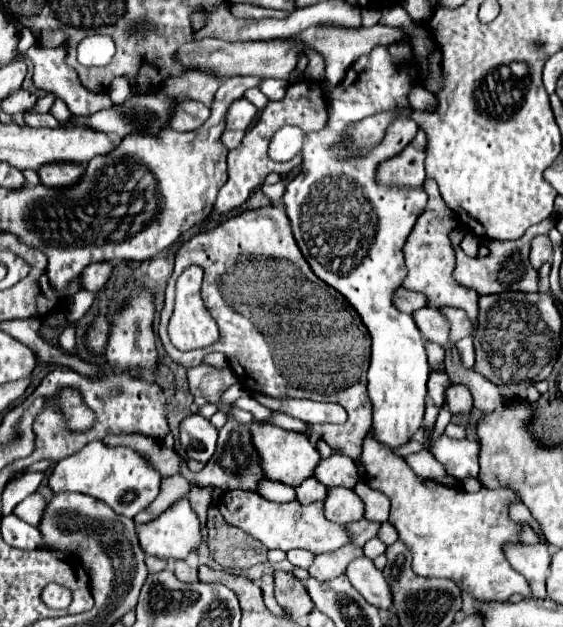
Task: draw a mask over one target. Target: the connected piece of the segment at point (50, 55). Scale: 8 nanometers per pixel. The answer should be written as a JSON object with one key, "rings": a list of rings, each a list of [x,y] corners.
{"rings":[[[34,43],[26,53],[24,53],[26,59],[30,59],[34,63],[34,85],[38,89],[44,89],[46,93],[52,93],[56,97],[60,97],[68,109],[72,111],[72,115],[92,115],[96,111],[102,111],[102,109],[112,109],[114,103],[112,99],[108,97],[108,93],[92,93],[88,91],[74,69],[66,67],[64,63],[64,57],[66,57],[66,51],[64,49],[50,49],[50,47],[42,47],[38,43]]]}

